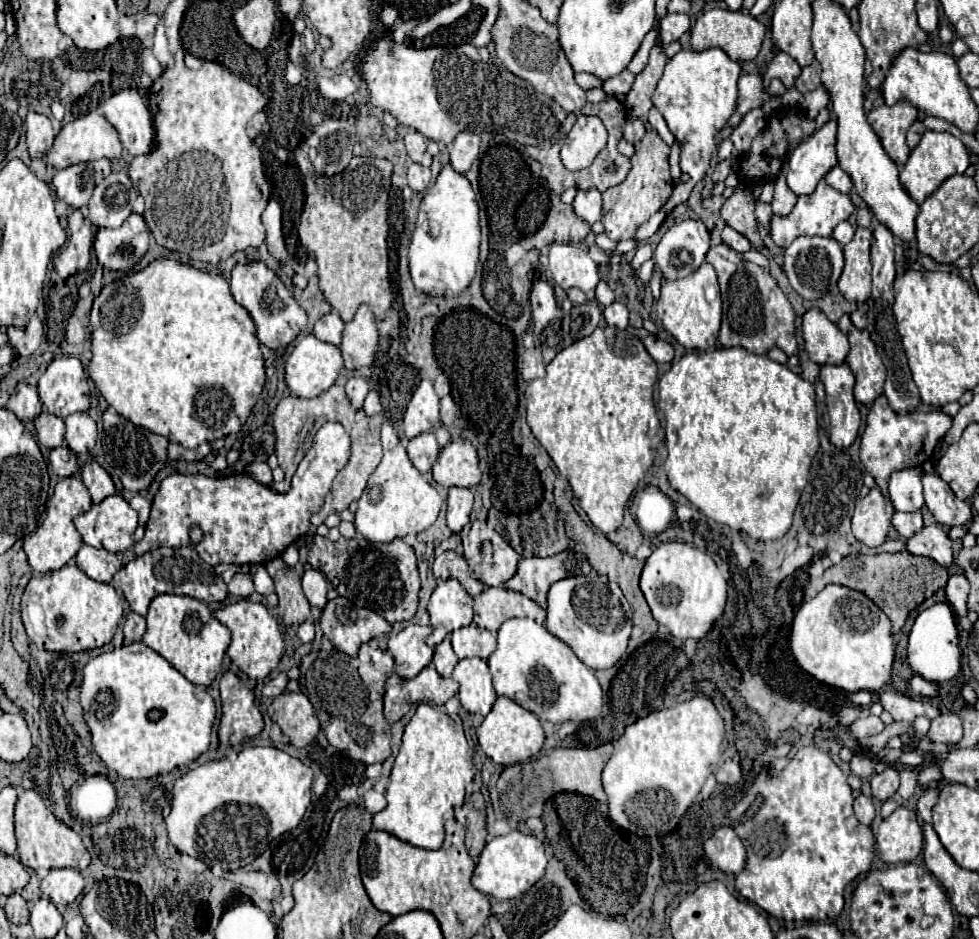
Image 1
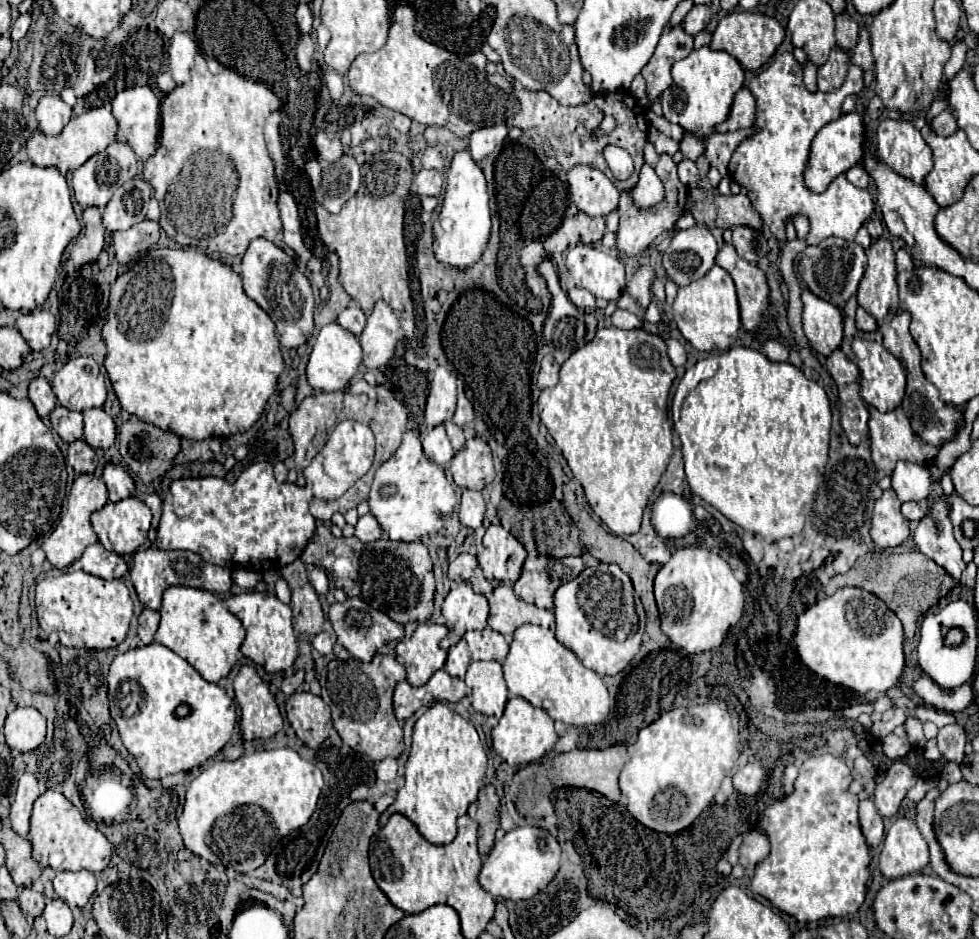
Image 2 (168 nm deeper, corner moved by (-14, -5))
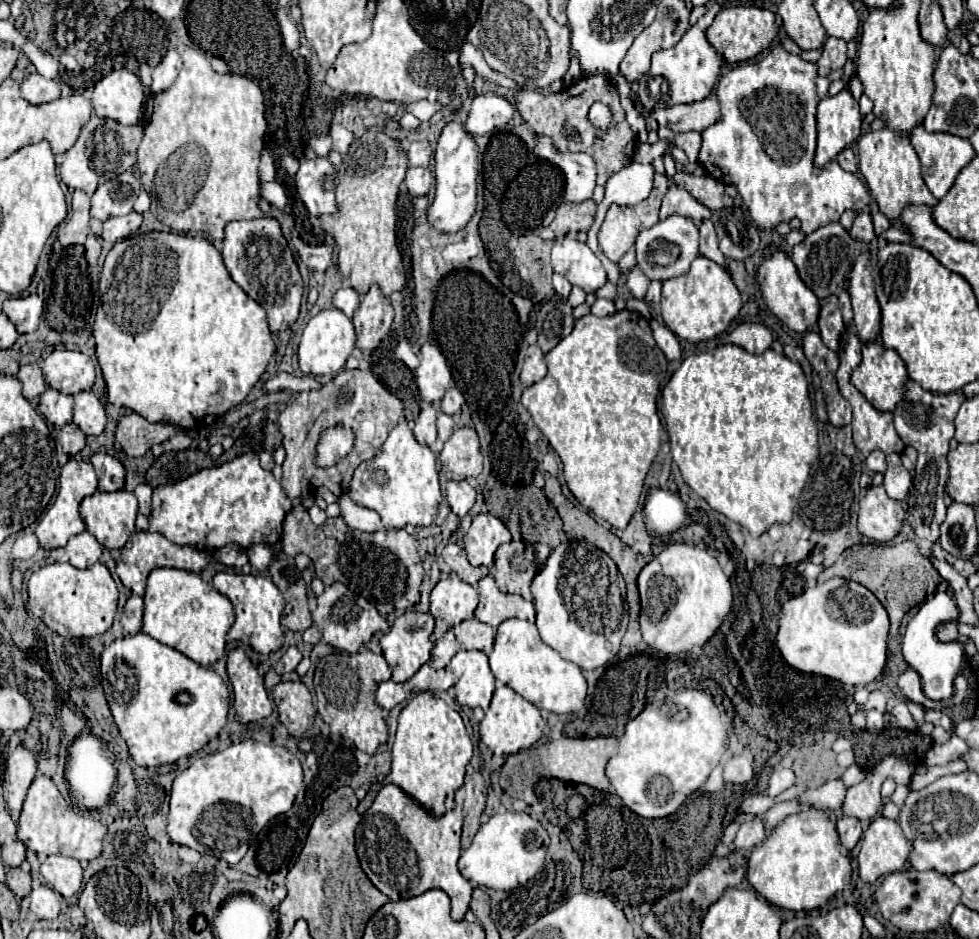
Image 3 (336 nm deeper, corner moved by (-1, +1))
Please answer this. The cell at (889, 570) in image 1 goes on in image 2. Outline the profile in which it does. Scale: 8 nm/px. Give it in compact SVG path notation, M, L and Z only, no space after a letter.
M871 552L857 558L857 562L847 574L833 576L825 588L825 594L831 596L835 590L843 586L857 586L879 596L903 622L905 638L913 638L919 616L923 616L941 598L946 597L951 588L955 588L955 580L939 564L935 564L931 558L927 558L921 552L907 552L907 554Z

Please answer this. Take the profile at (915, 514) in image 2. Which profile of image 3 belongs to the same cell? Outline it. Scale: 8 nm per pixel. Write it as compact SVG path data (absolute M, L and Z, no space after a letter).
M886 454L886 472L884 472L884 488L890 498L906 500L908 488L912 484L910 472L902 466L900 454Z

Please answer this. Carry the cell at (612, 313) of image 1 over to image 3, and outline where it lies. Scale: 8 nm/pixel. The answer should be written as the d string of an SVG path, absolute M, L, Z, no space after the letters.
M598 298L598 300L592 304L590 312L592 312L594 316L610 316L610 314L616 312L616 308L614 308L614 302L612 302L612 300Z

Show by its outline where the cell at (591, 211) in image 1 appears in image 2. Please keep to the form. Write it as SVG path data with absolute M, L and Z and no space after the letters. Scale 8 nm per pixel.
M575 166L567 172L569 192L575 206L587 216L607 216L619 204L619 190L599 170Z

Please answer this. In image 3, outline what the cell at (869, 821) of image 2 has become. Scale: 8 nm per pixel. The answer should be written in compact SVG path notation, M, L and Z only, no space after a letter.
M844 816L836 822L836 830L838 830L838 836L840 836L840 844L846 848L846 850L852 850L856 846L856 842L860 840L862 836L862 826L860 826L860 820L858 818L852 818L852 816Z

